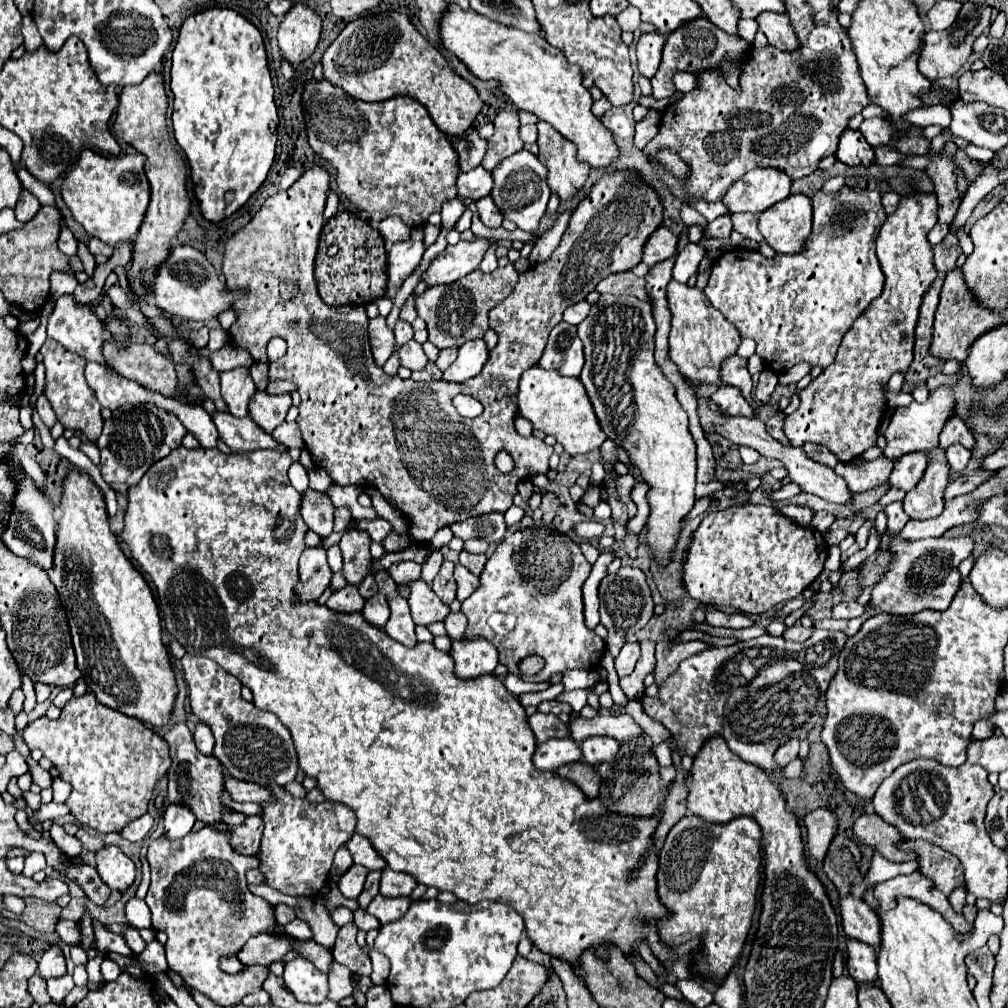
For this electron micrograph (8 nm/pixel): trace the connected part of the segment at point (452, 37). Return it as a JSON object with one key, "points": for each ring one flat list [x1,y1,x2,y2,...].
{"points":[[448,3,446,11,440,19,440,47,444,51,448,51,450,55,454,55,460,63,464,63,466,69,472,75,476,75,478,79,482,79,482,81,496,79,500,95,504,95,506,101,510,101,516,109,534,113,538,119,550,123,556,131,560,131,566,139,576,143,580,161,586,161,590,167,596,169,596,167,608,167,612,163,612,159,618,157,618,149,612,139,612,133,602,125,600,119,594,119,594,115,590,111,594,101,592,101,588,89,582,85,580,69,570,65,566,61,566,57,562,55,562,51,558,51,558,47,552,47,540,35,526,33,526,31,520,31,510,25,502,25,498,21,486,19,484,15,476,13,474,9,462,9,458,5]]}

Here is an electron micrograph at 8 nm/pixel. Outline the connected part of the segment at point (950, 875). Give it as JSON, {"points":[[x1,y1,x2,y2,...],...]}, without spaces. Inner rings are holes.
{"points":[[904,841,900,845,904,851,912,849,918,853,918,871,924,873,928,879,934,881,936,889,944,891,946,895,950,895,956,887,960,887,964,883,964,875,962,875,962,865,958,861,958,857,946,853,940,847,934,847,928,841]]}

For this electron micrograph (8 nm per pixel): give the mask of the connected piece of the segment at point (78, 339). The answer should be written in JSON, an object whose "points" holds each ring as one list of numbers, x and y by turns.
{"points":[[64,295,56,301,46,333,86,361,96,361,108,367,102,357,102,345,106,341,102,321,88,305,76,305,72,295]]}

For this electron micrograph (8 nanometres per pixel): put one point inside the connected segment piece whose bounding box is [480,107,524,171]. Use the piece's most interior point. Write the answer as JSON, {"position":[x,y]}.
{"position":[505,142]}

